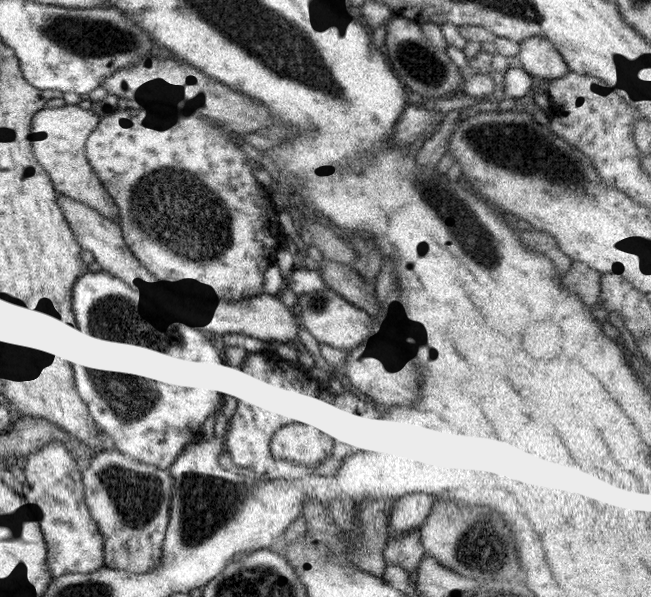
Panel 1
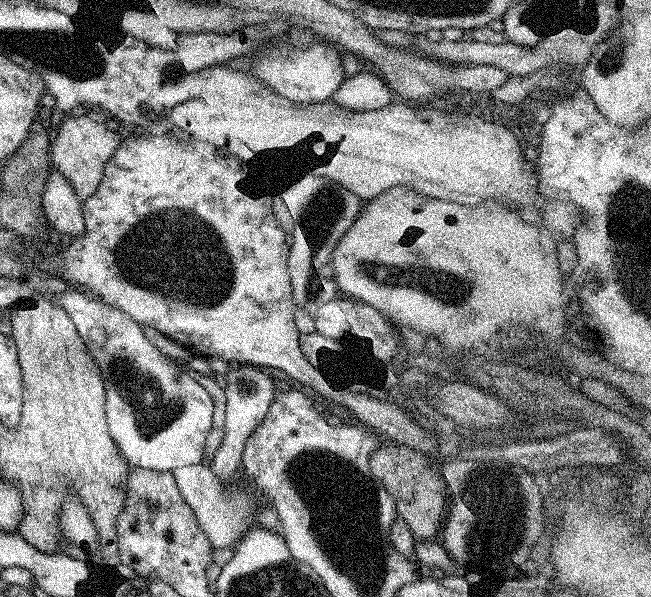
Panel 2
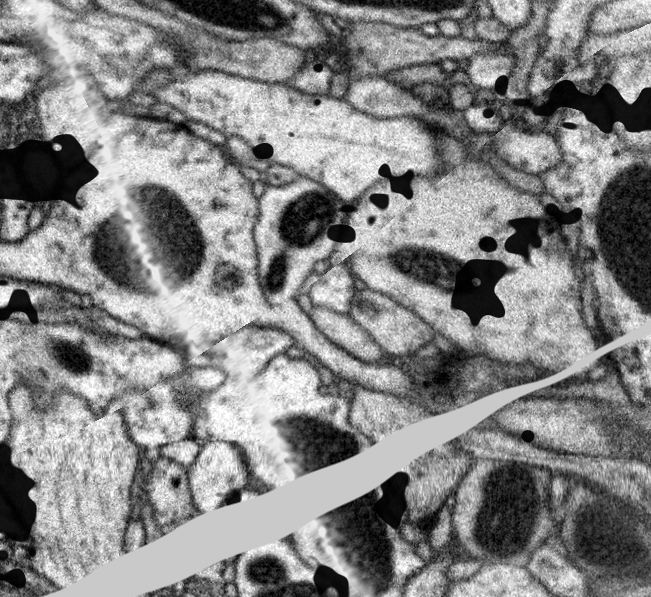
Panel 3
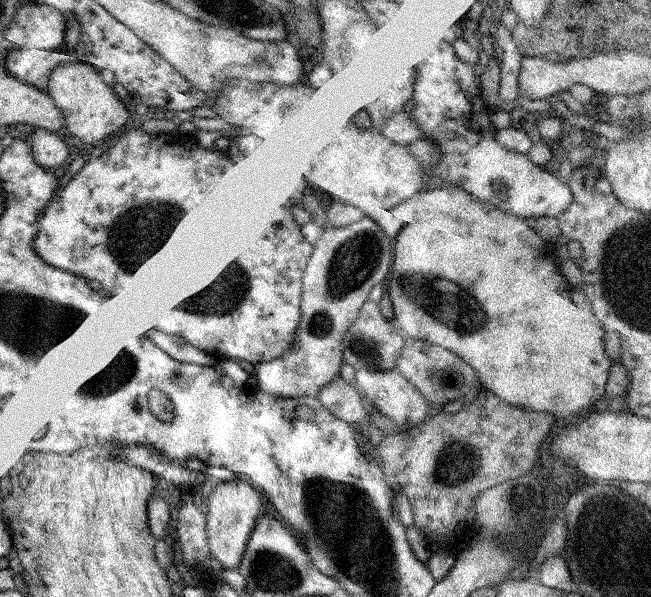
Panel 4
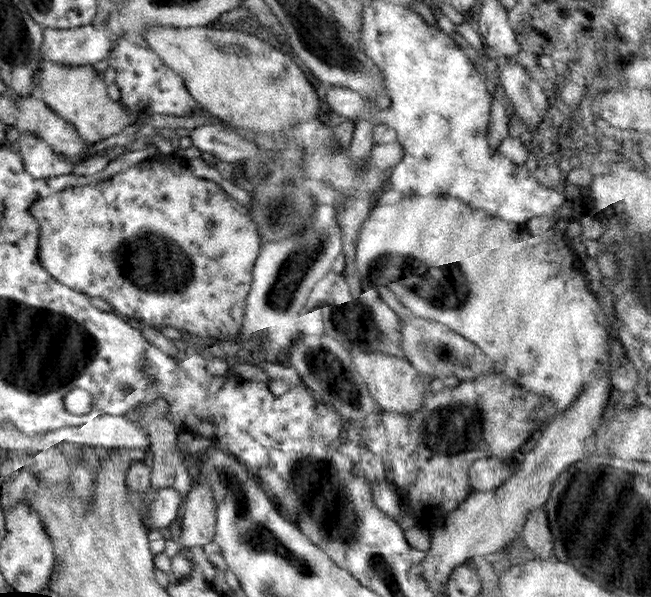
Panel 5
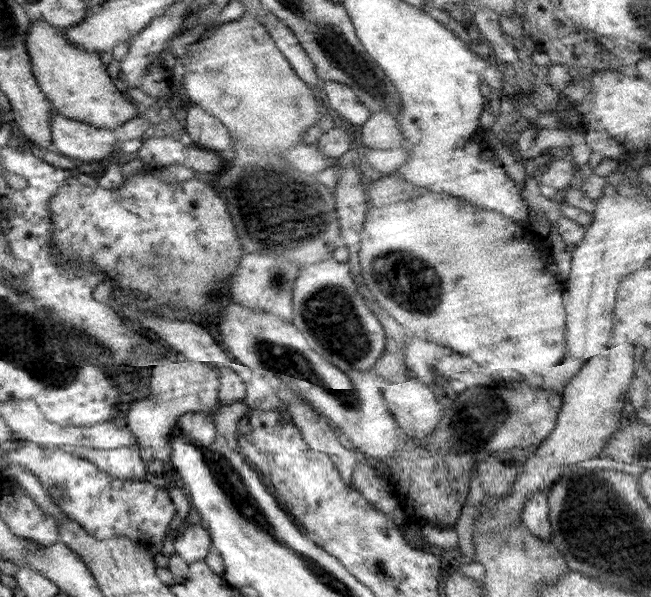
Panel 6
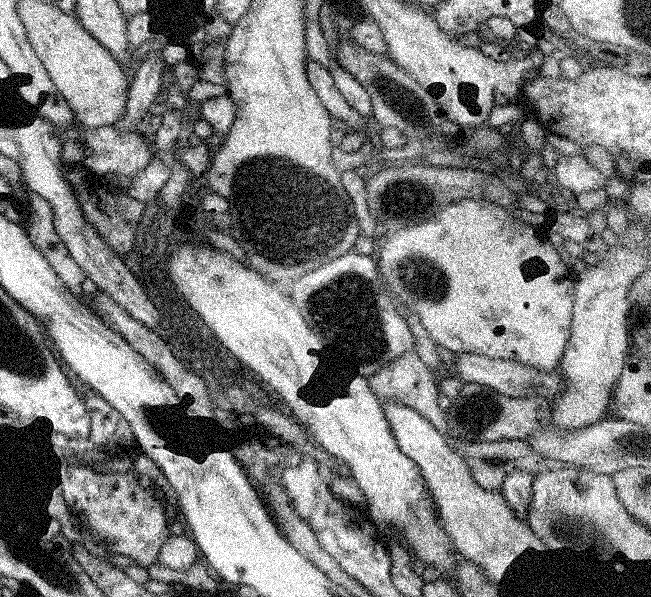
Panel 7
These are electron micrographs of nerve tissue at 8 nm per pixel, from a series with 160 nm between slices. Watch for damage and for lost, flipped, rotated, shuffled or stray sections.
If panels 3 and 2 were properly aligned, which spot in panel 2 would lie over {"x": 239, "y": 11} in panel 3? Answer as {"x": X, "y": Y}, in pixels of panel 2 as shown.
{"x": 247, "y": 7}

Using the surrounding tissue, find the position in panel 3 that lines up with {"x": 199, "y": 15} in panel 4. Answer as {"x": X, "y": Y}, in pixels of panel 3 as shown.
{"x": 200, "y": 15}

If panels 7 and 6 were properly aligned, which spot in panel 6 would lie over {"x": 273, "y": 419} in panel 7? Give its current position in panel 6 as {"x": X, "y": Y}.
{"x": 286, "y": 418}

